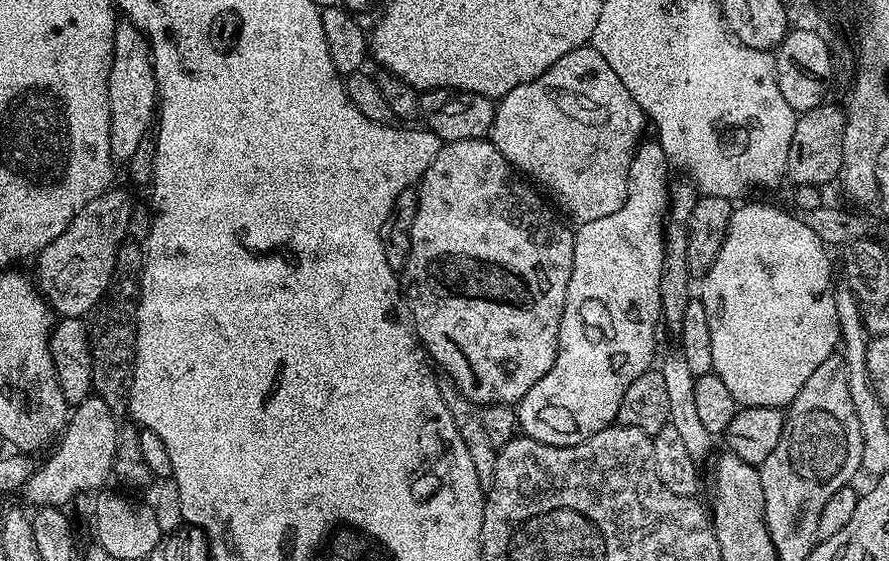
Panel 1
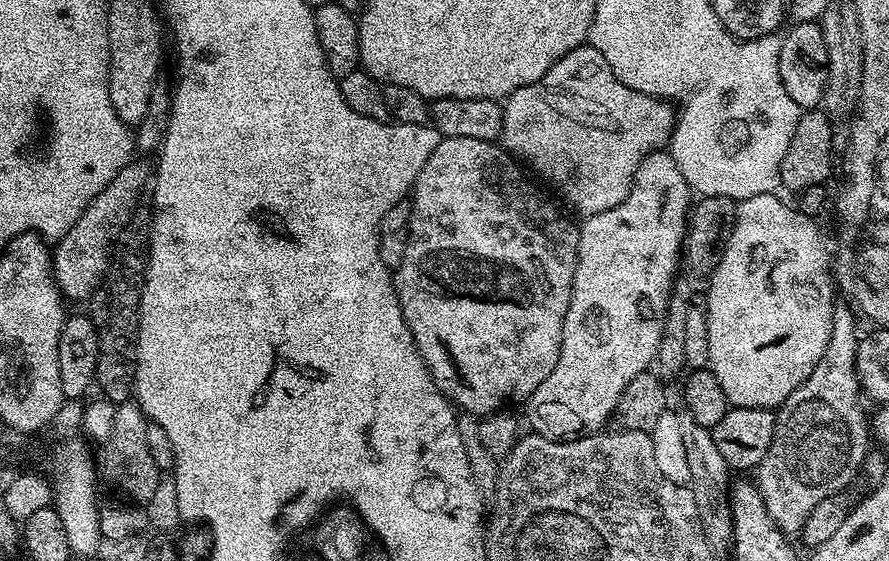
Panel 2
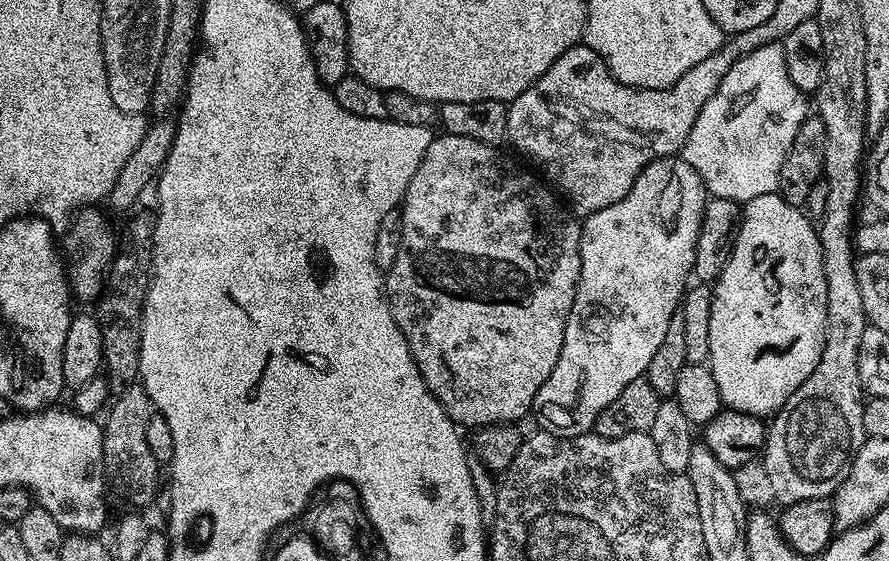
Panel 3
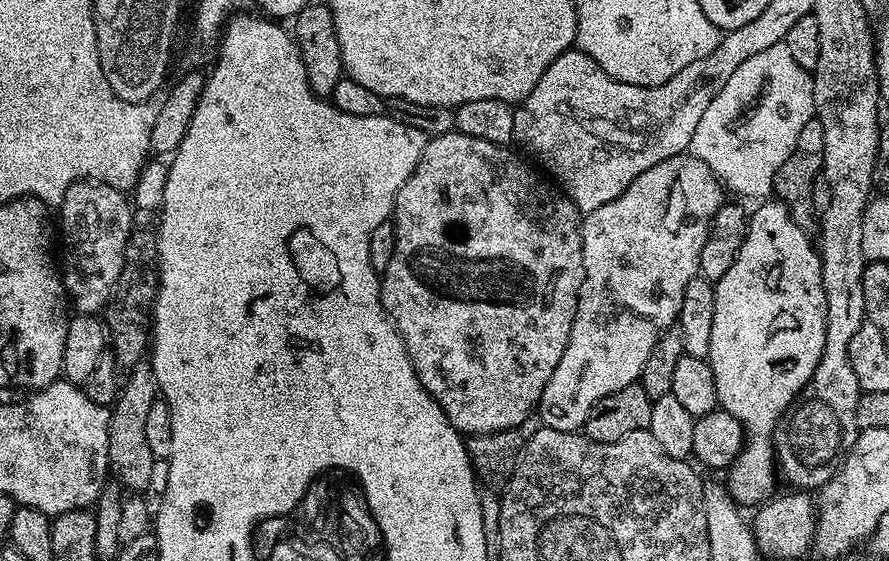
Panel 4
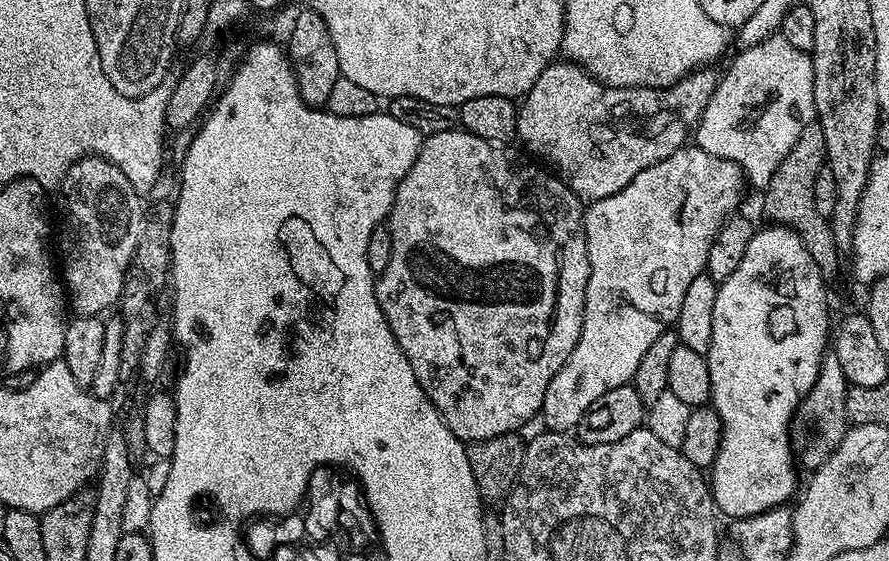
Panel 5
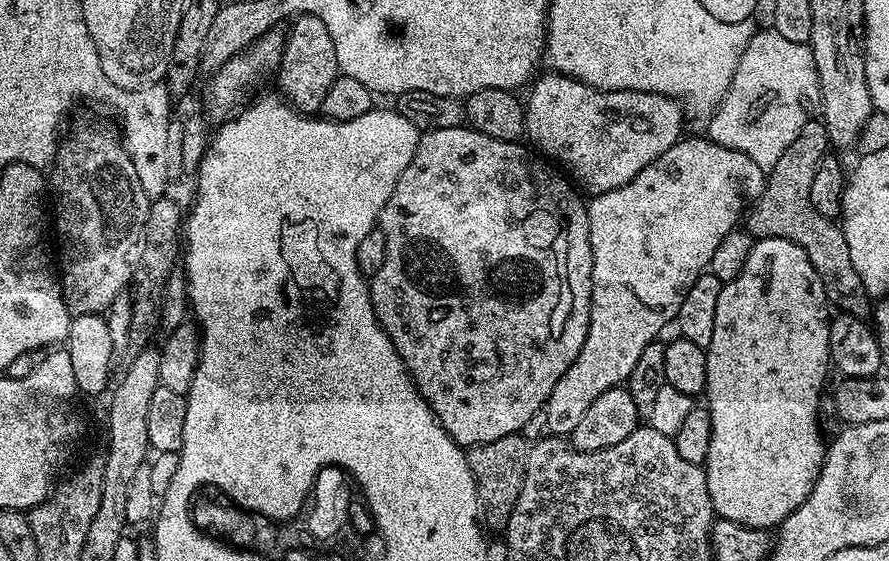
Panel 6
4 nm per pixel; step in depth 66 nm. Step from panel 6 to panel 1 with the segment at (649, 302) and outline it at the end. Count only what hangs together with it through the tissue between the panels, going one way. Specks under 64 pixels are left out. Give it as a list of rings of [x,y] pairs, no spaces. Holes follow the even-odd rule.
[[[649,142],[641,143],[634,154],[634,158],[630,162],[628,197],[626,198],[626,202],[622,202],[622,206],[618,210],[614,210],[614,214],[610,214],[606,218],[594,218],[593,220],[583,221],[583,223],[575,229],[574,266],[570,274],[568,301],[564,307],[562,322],[558,330],[558,354],[554,358],[554,366],[550,366],[550,370],[546,370],[546,374],[542,378],[538,378],[538,382],[534,382],[534,386],[530,386],[530,390],[520,399],[520,403],[516,408],[519,431],[532,440],[546,442],[555,448],[574,446],[578,442],[586,442],[586,438],[594,438],[594,434],[598,434],[602,430],[613,427],[613,425],[617,423],[616,415],[618,414],[618,406],[622,406],[622,398],[626,394],[630,382],[634,382],[634,378],[638,378],[638,374],[649,371],[649,369],[653,367],[654,361],[657,359],[656,327],[659,329],[662,324],[660,314],[660,287],[662,286],[662,270],[664,269],[664,228],[665,219],[668,214],[668,199],[670,193],[668,172],[670,173],[670,165],[668,157],[662,150],[662,146],[659,142],[648,143]]]

